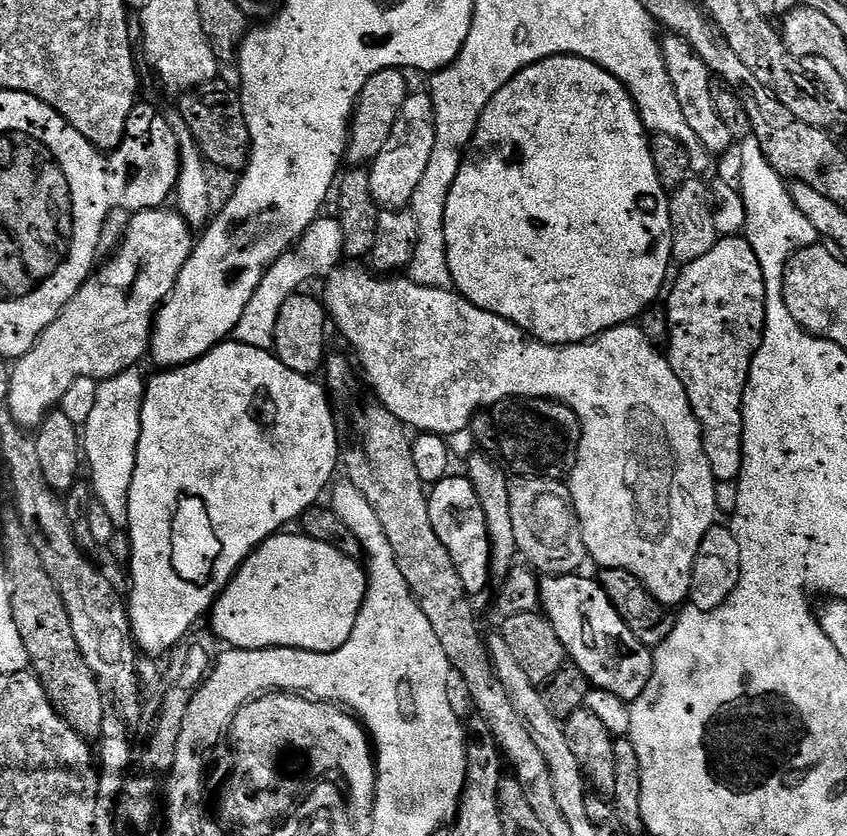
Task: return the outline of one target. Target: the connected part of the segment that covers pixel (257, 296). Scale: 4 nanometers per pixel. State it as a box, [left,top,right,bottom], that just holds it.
[231,214,343,349]

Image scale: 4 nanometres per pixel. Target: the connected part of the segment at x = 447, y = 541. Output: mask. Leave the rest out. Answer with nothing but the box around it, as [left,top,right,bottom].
[428,474,490,598]

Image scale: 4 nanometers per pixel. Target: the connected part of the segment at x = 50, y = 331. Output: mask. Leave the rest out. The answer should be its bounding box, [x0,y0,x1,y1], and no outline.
[7,207,194,430]

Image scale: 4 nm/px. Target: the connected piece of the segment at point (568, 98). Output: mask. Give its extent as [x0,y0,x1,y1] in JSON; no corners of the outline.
[446,56,674,344]

